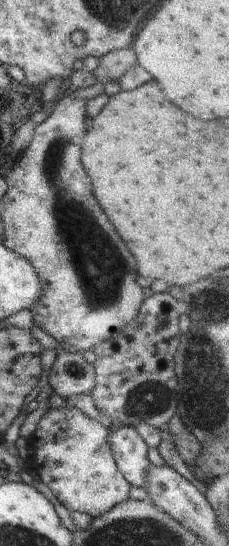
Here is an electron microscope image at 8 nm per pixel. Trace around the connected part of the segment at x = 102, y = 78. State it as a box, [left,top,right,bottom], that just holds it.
[93,45,138,82]

